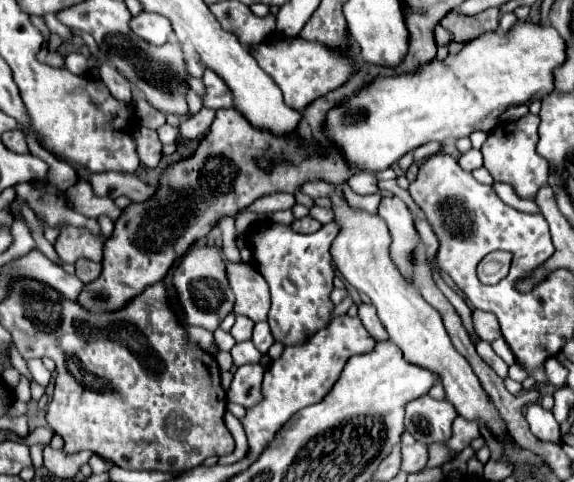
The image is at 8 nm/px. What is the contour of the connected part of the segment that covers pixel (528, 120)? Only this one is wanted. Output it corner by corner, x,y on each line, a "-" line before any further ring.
527,114
517,122
501,122
489,132
489,138
481,146
485,168
489,170
493,180
511,184
521,198
529,198
529,200
535,200
537,190
543,184
547,184
547,176
549,176
549,164
535,152
535,144
539,140
537,136
539,122
541,122
539,116
533,114

